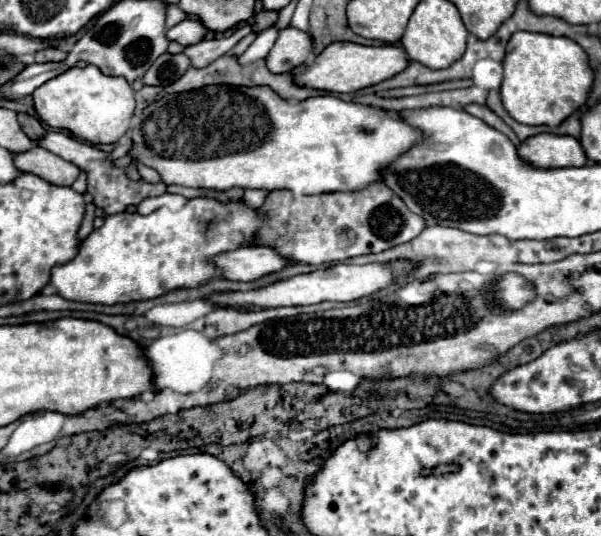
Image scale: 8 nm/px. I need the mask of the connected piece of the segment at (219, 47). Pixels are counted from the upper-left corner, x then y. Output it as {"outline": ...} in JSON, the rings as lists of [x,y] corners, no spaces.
{"outline":[[[249,24],[239,26],[231,36],[221,36],[213,40],[201,40],[199,44],[191,44],[185,48],[185,56],[191,60],[193,68],[205,68],[213,60],[217,60],[223,54],[229,54],[231,48],[251,32]]]}

